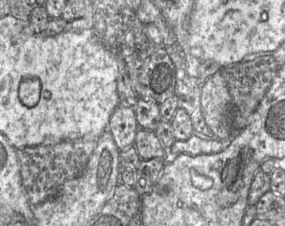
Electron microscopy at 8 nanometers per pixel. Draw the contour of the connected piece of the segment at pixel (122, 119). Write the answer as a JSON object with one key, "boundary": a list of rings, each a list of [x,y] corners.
{"boundary":[[[118,105],[109,119],[108,131],[120,151],[134,145],[138,128],[134,108]]]}

